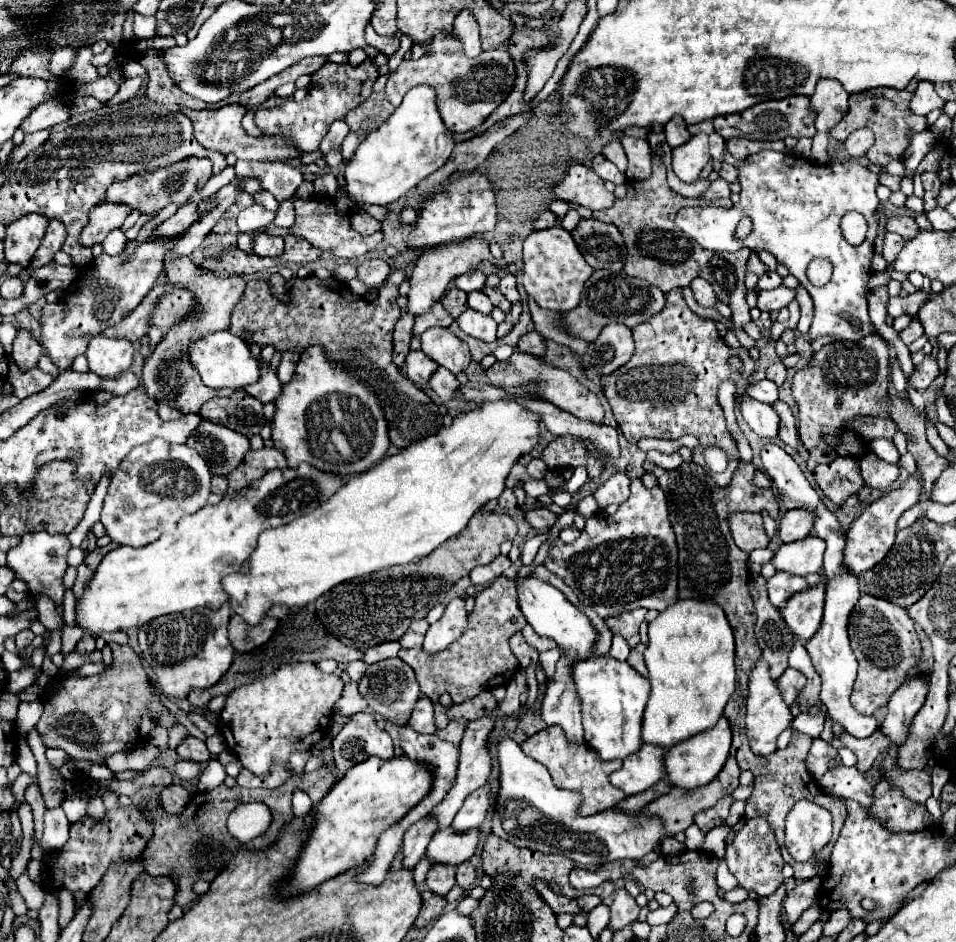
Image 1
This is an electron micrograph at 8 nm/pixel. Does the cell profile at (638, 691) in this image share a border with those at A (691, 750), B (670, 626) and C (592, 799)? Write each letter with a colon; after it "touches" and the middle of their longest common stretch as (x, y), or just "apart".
A: apart
B: touches (644, 709)
C: touches (599, 754)

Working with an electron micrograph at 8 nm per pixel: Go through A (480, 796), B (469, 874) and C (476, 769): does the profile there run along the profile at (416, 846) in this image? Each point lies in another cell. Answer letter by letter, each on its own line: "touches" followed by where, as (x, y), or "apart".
A: apart
B: apart
C: touches (434, 821)

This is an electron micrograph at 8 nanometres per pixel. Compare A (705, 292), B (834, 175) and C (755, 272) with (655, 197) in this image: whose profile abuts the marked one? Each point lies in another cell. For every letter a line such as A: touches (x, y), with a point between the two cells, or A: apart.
A: touches (707, 281)
B: touches (701, 245)
C: touches (745, 271)

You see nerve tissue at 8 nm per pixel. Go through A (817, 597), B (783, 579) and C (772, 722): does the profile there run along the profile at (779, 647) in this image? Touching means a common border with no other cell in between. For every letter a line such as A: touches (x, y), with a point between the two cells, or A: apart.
A: touches (787, 624)
B: touches (769, 598)
C: touches (768, 669)

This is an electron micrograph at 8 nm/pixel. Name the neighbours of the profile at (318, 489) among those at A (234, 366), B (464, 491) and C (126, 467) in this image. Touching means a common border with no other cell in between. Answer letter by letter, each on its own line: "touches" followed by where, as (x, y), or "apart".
A: apart
B: touches (292, 521)
C: touches (164, 531)

